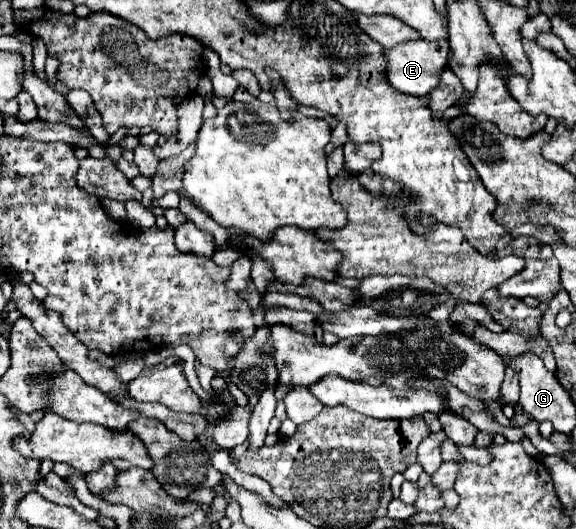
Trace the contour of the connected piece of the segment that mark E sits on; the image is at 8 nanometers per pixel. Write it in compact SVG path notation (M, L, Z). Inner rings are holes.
M424 41L400 43L400 47L386 49L388 57L388 81L402 93L408 95L428 95L440 85L440 73L448 67L450 61L450 43L448 41Z

